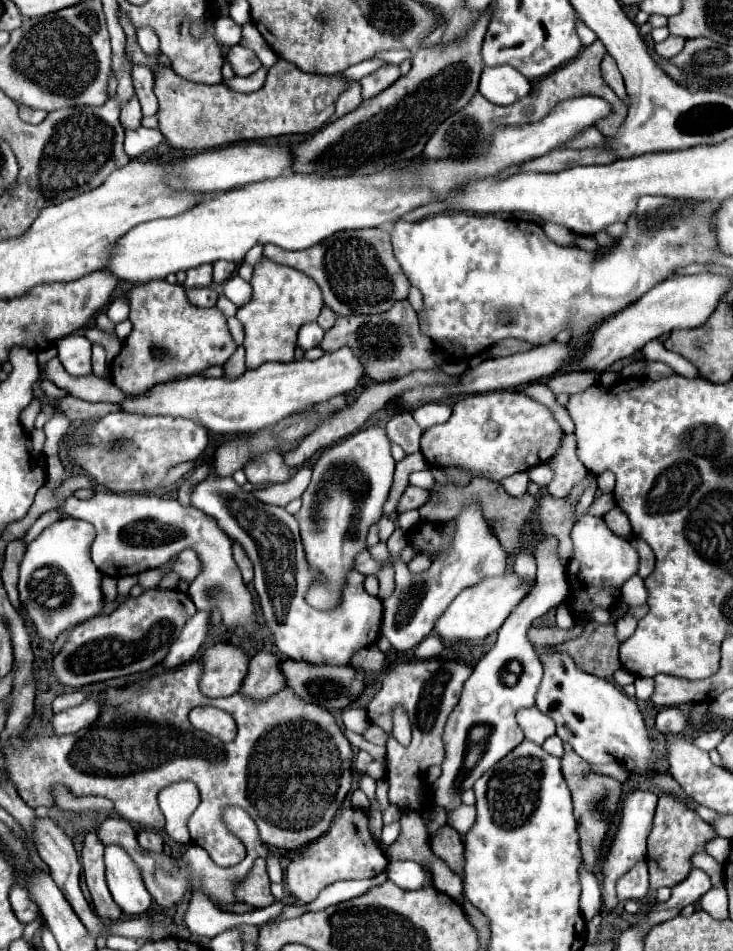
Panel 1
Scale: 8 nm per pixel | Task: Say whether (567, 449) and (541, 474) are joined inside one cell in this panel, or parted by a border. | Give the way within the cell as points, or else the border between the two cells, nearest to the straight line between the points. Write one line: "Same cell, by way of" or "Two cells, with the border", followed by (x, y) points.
Two cells, with the border (545, 463), (554, 471), (554, 477), (552, 477), (552, 481), (550, 481), (547, 488)

